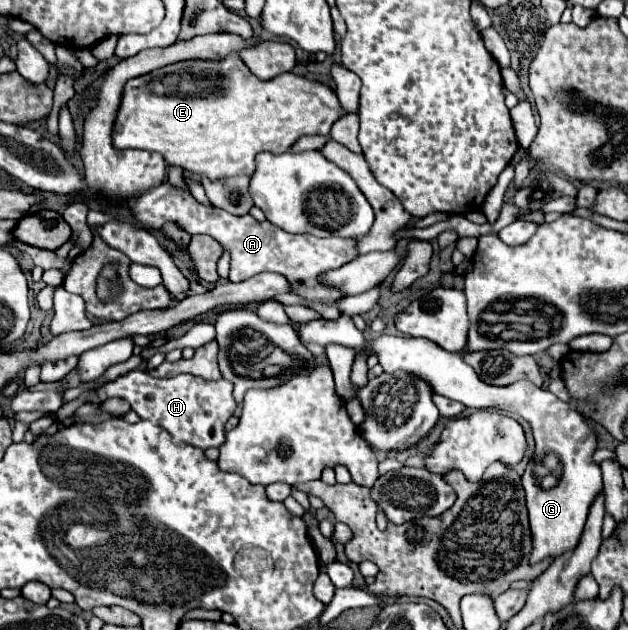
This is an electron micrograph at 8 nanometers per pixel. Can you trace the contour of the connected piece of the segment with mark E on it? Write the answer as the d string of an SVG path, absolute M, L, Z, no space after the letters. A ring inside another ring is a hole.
M231 53L223 61L181 61L167 65L143 77L129 79L123 87L117 119L113 125L113 147L147 149L163 155L169 167L215 179L251 175L255 155L261 151L285 153L301 135L327 135L331 125L345 115L335 91L327 85L309 81L293 73L281 73L275 79L261 81L245 65L241 69L239 55Z

